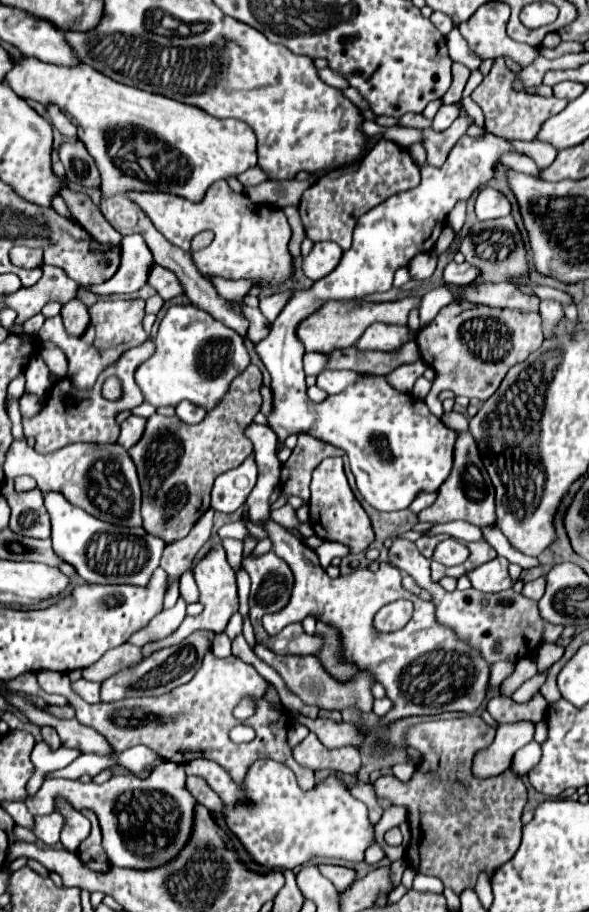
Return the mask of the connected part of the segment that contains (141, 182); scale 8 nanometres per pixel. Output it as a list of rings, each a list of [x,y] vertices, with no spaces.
[[[10,57],[12,69],[6,73],[8,87],[22,99],[32,99],[44,107],[56,105],[62,113],[72,117],[78,127],[78,139],[96,161],[100,169],[100,179],[116,177],[116,193],[134,191],[162,191],[176,193],[192,203],[202,201],[206,189],[218,181],[232,175],[244,173],[248,167],[256,165],[256,137],[254,131],[238,119],[212,119],[206,111],[186,105],[164,95],[154,95],[136,87],[128,87],[112,81],[110,77],[98,73],[90,65],[54,65],[44,63],[36,57]]]

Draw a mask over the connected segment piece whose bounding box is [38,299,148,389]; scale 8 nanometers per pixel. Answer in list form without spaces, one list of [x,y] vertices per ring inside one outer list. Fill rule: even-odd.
[[[100,299],[98,303],[94,303],[90,307],[90,325],[82,337],[67,333],[60,315],[47,318],[38,332],[38,336],[42,341],[45,341],[46,337],[66,353],[68,377],[80,389],[88,389],[96,383],[96,377],[102,373],[104,367],[116,363],[124,351],[138,347],[148,339],[148,335],[142,327],[142,319],[144,319],[144,301],[142,299],[132,299],[132,301]]]

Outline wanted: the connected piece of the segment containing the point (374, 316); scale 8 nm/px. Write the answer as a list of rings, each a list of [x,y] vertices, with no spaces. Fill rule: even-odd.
[[[408,297],[394,303],[354,303],[354,301],[328,301],[324,303],[316,313],[308,315],[296,329],[298,339],[302,341],[306,351],[318,351],[318,353],[330,353],[334,349],[346,349],[352,347],[366,327],[370,327],[376,321],[382,323],[396,323],[406,325],[410,309],[416,309],[420,305],[418,297]]]

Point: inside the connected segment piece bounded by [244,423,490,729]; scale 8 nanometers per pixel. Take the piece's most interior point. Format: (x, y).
(426, 670)

